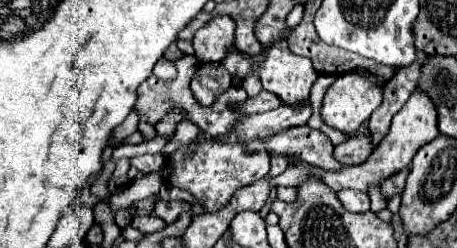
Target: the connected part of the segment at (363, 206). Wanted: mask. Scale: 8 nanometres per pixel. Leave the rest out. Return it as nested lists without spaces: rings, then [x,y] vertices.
[[[343,189],[337,191],[341,205],[351,211],[351,213],[367,213],[369,211],[369,197],[361,191],[353,191],[353,189]]]

